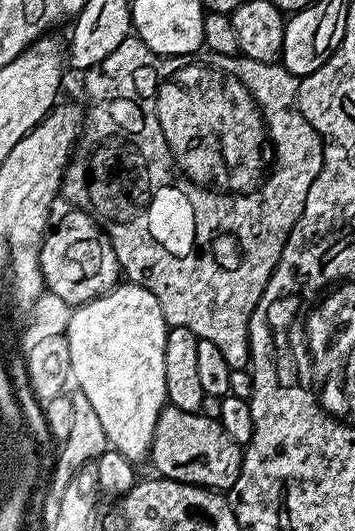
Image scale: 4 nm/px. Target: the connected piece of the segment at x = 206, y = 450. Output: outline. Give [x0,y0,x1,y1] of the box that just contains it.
[149,406,243,490]

